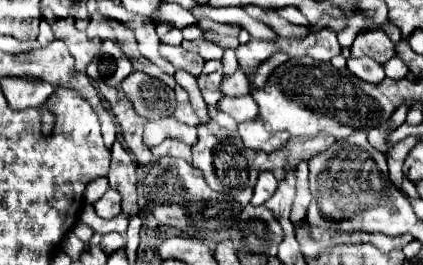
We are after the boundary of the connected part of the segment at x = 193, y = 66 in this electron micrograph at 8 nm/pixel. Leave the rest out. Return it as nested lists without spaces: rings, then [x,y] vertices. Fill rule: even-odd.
[[[161,45],[161,57],[165,61],[171,61],[175,65],[175,69],[185,69],[187,73],[191,73],[193,77],[201,75],[201,69],[205,65],[203,57],[193,53],[193,51],[185,51],[181,47],[169,47],[169,45]]]

